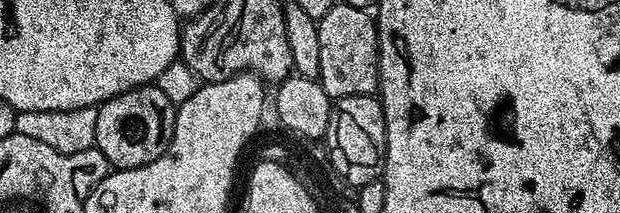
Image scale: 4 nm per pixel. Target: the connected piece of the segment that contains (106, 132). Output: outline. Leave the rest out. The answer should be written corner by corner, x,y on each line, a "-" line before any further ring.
144,86
123,92
119,96
114,96
112,100
103,101
98,105
98,109
95,147
101,150
101,154
105,154
108,165
112,169
145,166
149,162
161,158
163,151
171,145
177,108
176,105
169,102
169,98
165,98
165,94
161,94
161,90
157,86

